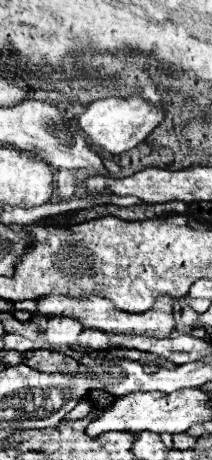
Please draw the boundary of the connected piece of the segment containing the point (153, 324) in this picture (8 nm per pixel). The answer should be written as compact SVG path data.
M40 296L36 300L36 312L32 314L34 318L50 318L50 316L66 316L72 318L84 328L96 328L100 332L116 332L116 334L142 334L142 336L156 336L156 338L168 338L170 332L176 328L172 322L172 304L174 300L168 300L168 296L156 300L156 304L142 314L128 314L120 312L118 308L112 308L110 300L98 298L98 296L88 296L88 300L74 300L68 296Z

